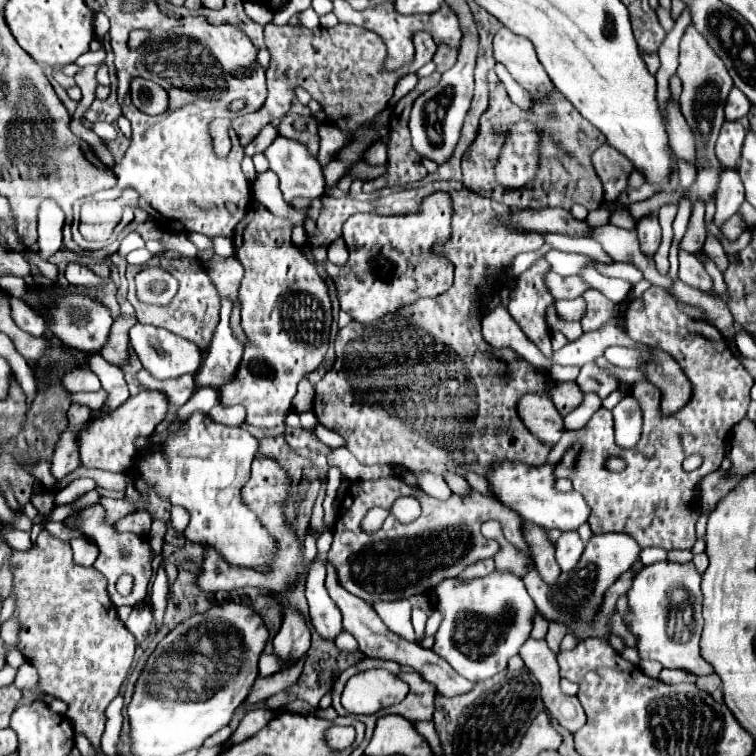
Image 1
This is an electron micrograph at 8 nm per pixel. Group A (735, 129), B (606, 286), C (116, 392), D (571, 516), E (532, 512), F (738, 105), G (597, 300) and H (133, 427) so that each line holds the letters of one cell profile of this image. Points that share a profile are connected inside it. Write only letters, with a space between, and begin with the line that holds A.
A
B
C
D E
F
G
H

